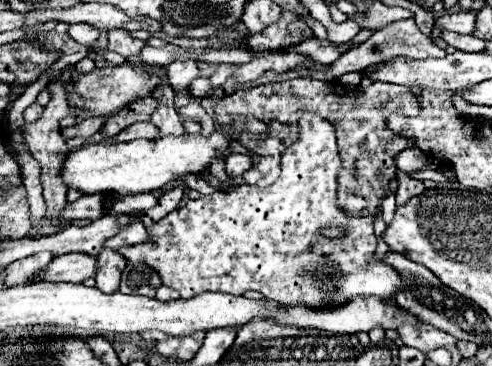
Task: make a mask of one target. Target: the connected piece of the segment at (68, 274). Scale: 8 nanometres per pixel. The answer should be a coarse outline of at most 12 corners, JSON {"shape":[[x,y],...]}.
{"shape":[[53,257],[39,281],[83,283],[95,275],[95,257]]}

